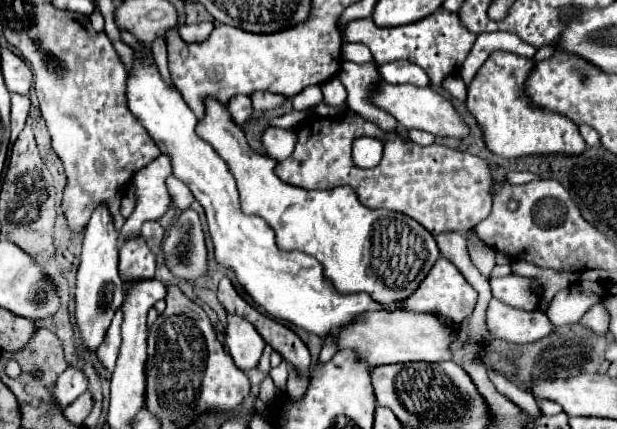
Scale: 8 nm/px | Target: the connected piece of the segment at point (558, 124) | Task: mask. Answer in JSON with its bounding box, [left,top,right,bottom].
[468,53,586,159]

